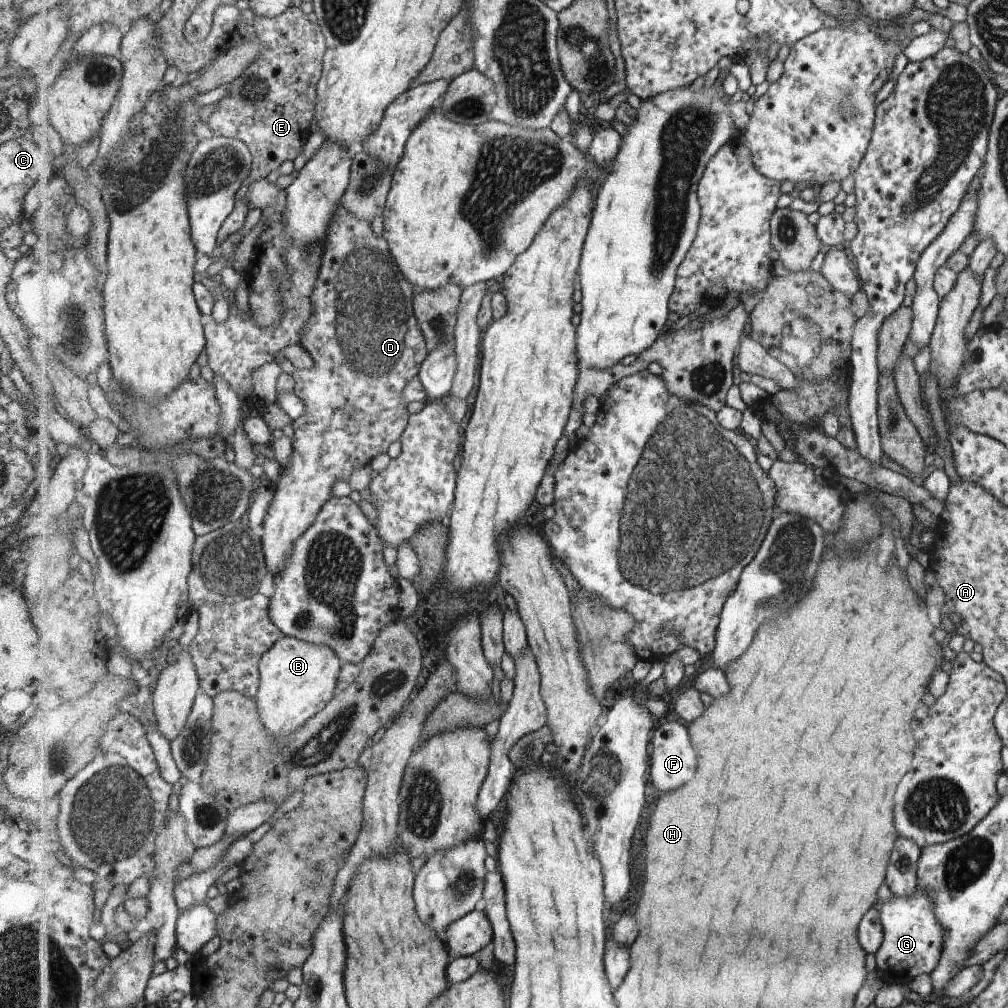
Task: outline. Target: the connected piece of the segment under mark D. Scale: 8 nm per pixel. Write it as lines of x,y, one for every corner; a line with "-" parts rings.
339,204
324,251
322,269
311,298
315,314
303,328
300,343
313,357
315,366
293,374
297,382
294,392
305,402
307,412
293,422
293,454
289,464
281,469
275,498
258,532
267,553
268,565
275,576
277,571
287,566
287,556
295,542
311,528
321,509
334,496
335,485
349,482
353,474
369,465
373,458
387,454
391,444
402,442
411,414
407,412
407,402
403,402
401,396
407,382
420,378
422,364
430,353
427,335
423,334
423,326
415,314
417,289
403,278
387,238
373,232
371,222
357,218

